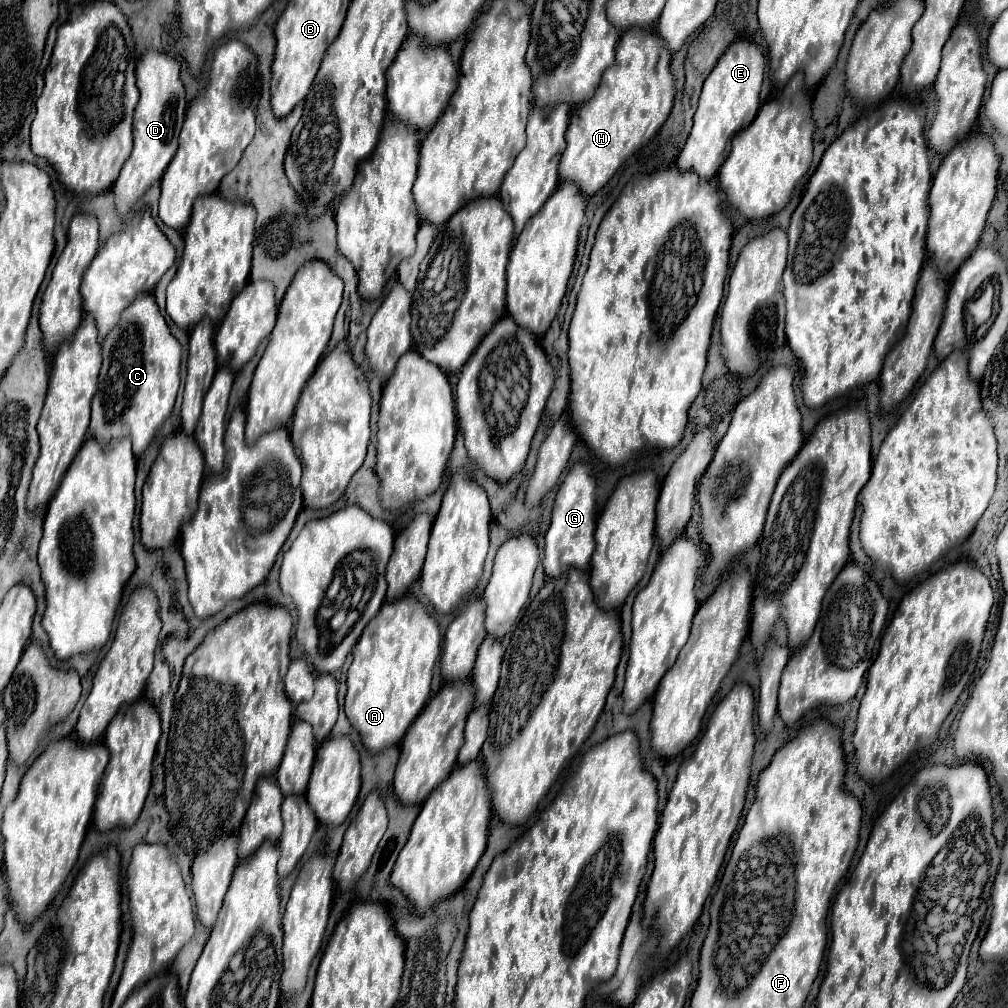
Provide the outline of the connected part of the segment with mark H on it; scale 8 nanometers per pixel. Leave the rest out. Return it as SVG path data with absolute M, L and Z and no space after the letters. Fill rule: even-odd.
M633 28L621 36L615 66L603 74L593 98L571 114L565 138L567 148L559 164L561 180L573 182L587 196L593 196L635 150L657 134L675 100L675 82L669 72L669 62L671 54L659 34Z

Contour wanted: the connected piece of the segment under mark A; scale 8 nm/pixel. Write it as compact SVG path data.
M405 594L399 602L385 602L379 614L369 622L353 648L353 662L347 674L347 696L345 696L345 714L351 726L361 734L363 744L371 752L381 752L389 746L401 742L405 730L417 718L421 708L429 700L433 666L441 652L441 634L437 620L427 614L425 606L415 600L413 594Z

